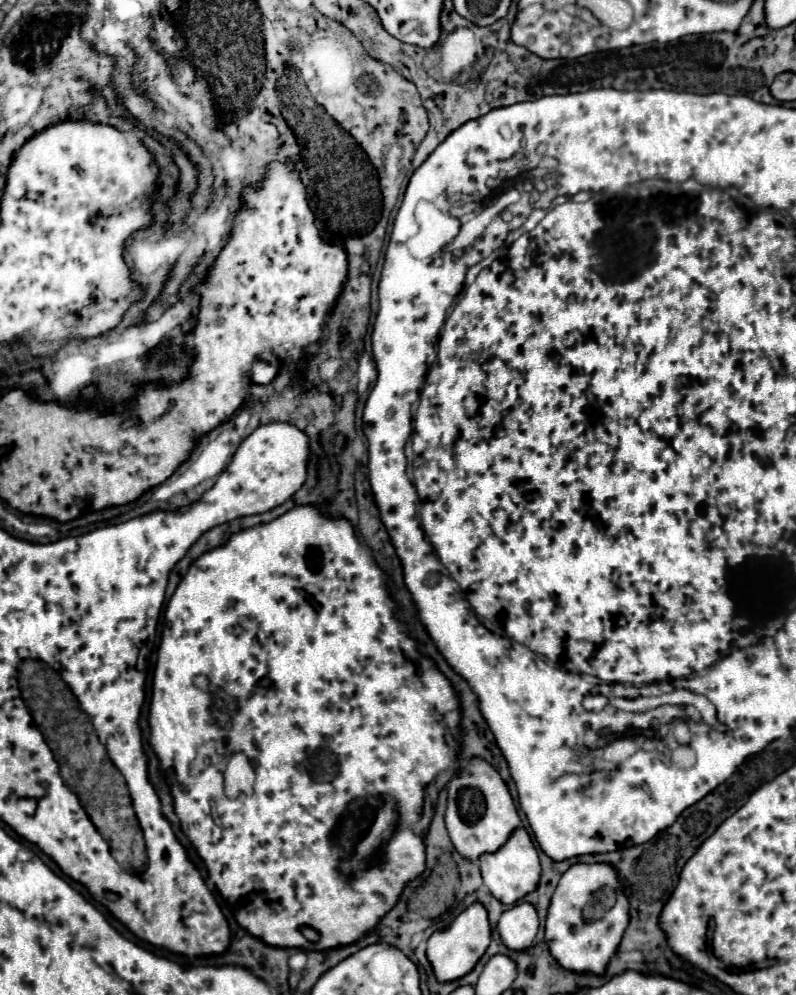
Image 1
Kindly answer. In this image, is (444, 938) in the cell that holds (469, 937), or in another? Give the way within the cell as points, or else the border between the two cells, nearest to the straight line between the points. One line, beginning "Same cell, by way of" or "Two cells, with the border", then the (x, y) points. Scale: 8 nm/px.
Same cell, by way of (456, 939)

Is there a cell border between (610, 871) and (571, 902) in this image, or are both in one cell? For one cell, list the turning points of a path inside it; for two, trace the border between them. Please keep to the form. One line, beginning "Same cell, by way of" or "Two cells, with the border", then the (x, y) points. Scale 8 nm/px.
Same cell, by way of (586, 884)

